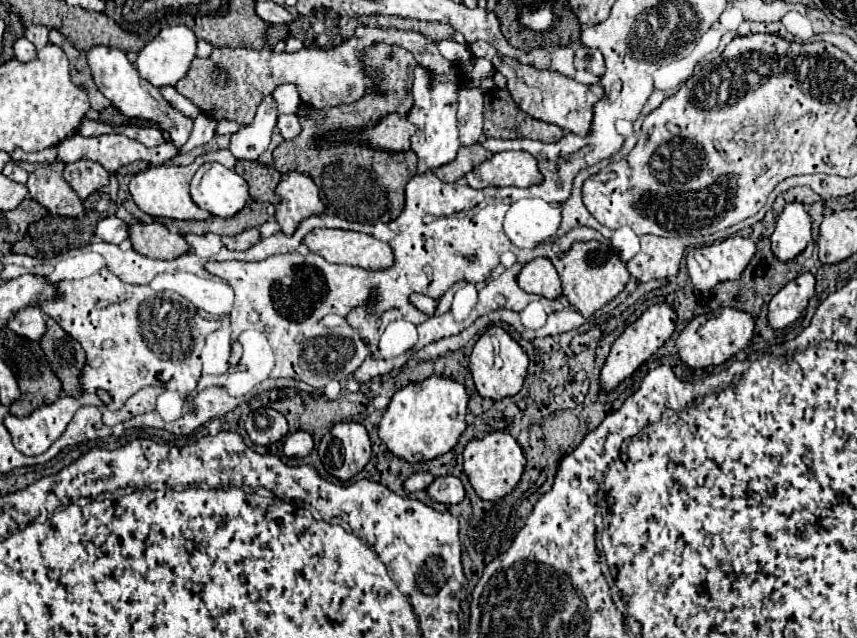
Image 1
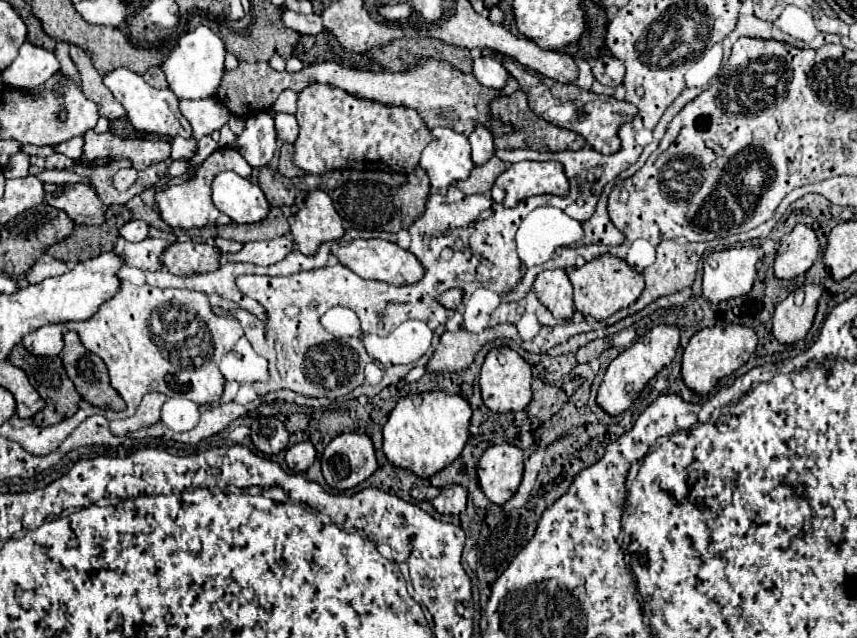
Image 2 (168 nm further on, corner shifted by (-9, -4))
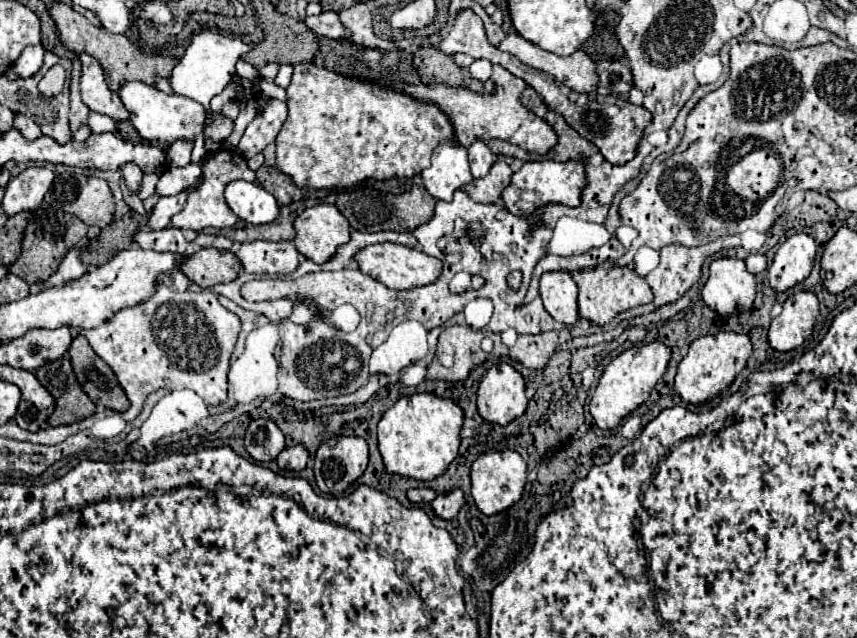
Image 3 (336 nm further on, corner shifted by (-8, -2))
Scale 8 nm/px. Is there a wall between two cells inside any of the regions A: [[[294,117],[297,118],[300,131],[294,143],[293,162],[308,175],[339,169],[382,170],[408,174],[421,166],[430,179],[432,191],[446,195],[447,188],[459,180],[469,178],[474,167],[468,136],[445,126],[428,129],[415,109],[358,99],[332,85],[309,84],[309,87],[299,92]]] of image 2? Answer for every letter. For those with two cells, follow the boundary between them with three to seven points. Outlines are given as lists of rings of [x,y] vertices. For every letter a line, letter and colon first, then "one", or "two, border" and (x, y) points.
A: two, border (430, 129), (432, 138), (421, 151), (419, 165)

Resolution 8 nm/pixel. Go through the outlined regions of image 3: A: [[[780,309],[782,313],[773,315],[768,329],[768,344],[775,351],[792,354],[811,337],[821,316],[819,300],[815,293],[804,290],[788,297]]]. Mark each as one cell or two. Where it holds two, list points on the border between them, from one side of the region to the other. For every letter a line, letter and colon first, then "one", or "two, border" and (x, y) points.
A: one

